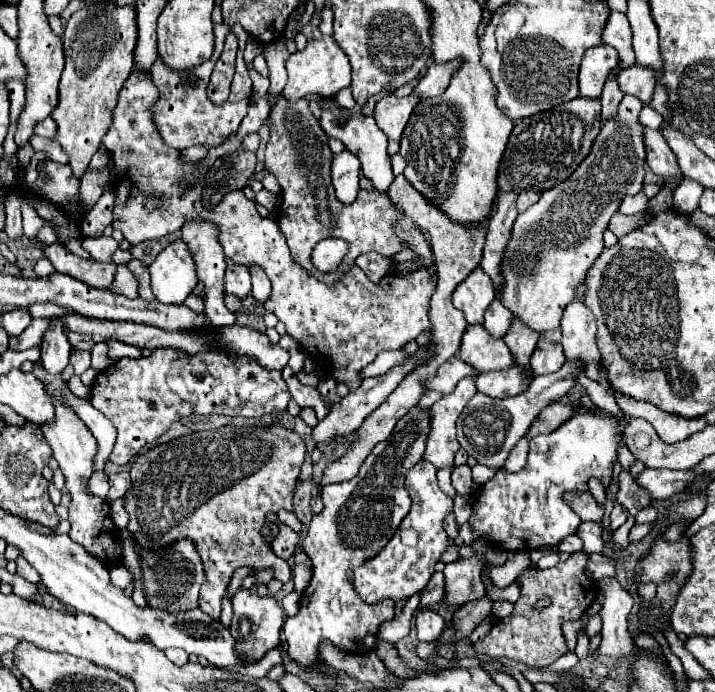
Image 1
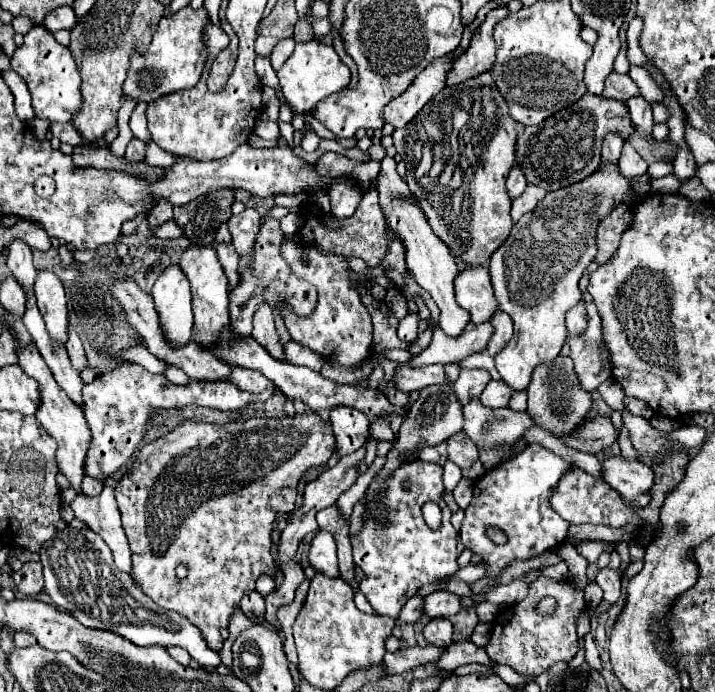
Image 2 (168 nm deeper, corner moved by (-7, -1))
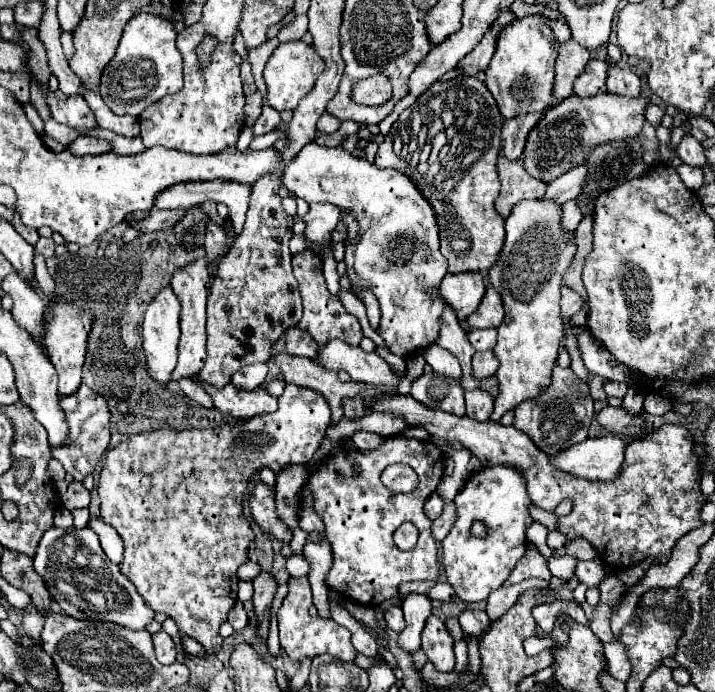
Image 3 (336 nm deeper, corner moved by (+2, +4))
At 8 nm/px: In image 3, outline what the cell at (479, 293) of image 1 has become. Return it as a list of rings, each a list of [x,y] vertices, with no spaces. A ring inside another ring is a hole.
[[[448,273],[440,283],[442,299],[454,309],[460,321],[478,309],[484,291],[486,285],[480,273],[458,273],[458,275]]]

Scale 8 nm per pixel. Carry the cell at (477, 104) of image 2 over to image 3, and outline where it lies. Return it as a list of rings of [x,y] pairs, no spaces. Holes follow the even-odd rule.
[[[456,77],[444,83],[434,83],[420,95],[420,99],[404,109],[400,117],[394,121],[392,129],[384,137],[384,143],[380,145],[374,163],[380,169],[398,169],[406,173],[418,189],[432,201],[432,207],[436,209],[438,225],[440,225],[440,251],[448,259],[448,271],[450,273],[488,273],[492,265],[496,265],[498,255],[502,251],[506,231],[504,221],[498,217],[494,209],[494,201],[498,197],[498,173],[496,173],[496,159],[500,151],[500,127],[504,123],[504,117],[500,115],[494,97],[486,89],[482,81],[476,77]]]

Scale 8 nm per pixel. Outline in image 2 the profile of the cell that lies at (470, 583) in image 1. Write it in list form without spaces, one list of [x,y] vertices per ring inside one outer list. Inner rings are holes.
[[[447,590],[431,592],[429,598],[425,598],[425,614],[429,618],[453,616],[453,614],[457,614],[463,608],[461,600],[463,600],[461,596],[457,596],[453,592],[447,592]]]

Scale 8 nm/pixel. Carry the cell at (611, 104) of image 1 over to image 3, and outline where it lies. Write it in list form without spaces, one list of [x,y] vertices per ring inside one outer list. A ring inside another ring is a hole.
[[[574,167],[568,173],[562,173],[558,179],[548,183],[548,191],[544,193],[542,199],[554,201],[558,205],[564,205],[570,199],[576,199],[586,175],[588,175],[588,169],[584,169],[584,167]]]

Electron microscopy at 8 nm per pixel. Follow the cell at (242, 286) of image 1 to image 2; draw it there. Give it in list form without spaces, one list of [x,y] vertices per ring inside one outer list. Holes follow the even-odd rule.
[[[231,244],[229,246],[215,246],[215,250],[217,250],[219,262],[229,278],[229,290],[235,290],[237,282],[239,282],[239,256]]]

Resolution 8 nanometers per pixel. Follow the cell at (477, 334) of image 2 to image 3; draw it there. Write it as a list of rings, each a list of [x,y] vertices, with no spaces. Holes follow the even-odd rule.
[[[486,285],[486,295],[482,297],[480,307],[466,319],[470,329],[488,329],[488,327],[498,327],[504,319],[504,305],[502,297],[492,285]]]

